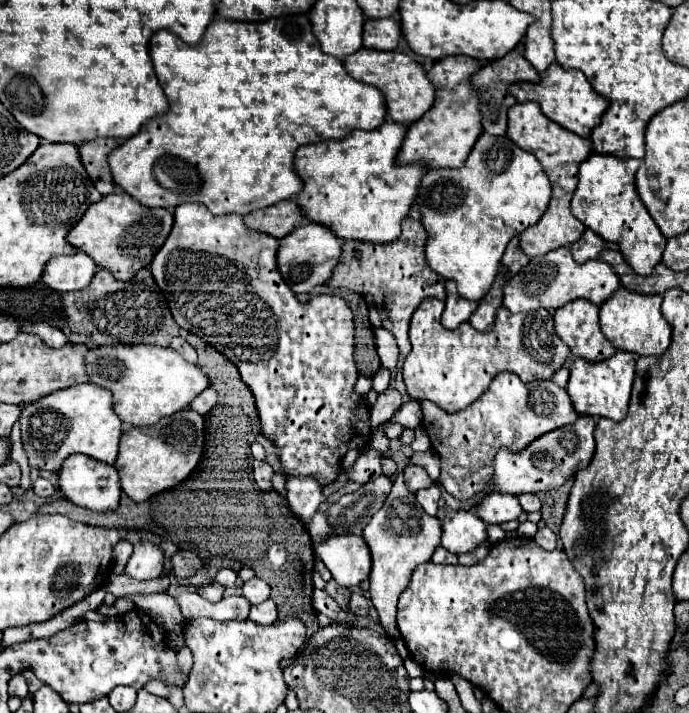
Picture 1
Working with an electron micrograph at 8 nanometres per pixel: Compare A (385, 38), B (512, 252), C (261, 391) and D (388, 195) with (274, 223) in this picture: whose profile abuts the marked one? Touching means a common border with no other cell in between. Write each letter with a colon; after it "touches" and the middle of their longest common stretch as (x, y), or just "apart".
A: apart
B: apart
C: touches (259, 231)
D: touches (301, 208)

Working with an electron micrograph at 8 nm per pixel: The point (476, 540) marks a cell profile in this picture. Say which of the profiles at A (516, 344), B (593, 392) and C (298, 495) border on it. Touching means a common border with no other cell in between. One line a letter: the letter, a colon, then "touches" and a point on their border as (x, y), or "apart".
A: apart
B: apart
C: apart

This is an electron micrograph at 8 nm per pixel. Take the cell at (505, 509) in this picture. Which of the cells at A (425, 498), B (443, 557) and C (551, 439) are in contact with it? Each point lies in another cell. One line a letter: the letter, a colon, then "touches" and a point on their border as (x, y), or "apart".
A: apart
B: apart
C: touches (503, 494)

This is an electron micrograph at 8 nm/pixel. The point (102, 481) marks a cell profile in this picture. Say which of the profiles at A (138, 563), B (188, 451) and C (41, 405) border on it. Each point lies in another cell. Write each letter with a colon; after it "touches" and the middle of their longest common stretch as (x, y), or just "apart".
A: apart
B: touches (119, 476)
C: touches (86, 455)

